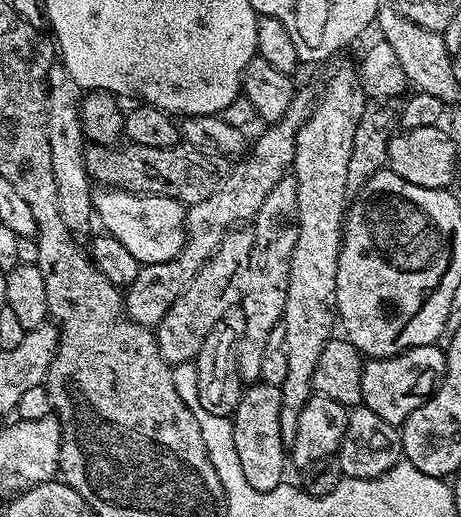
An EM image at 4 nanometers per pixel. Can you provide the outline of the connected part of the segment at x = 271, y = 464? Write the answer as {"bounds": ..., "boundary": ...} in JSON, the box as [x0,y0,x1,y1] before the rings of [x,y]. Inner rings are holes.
{"bounds":[231,380,285,494],"boundary":[[[262,380],[248,385],[239,397],[239,403],[231,418],[233,444],[237,448],[237,460],[241,460],[241,472],[254,490],[262,494],[284,485],[285,444],[281,440],[281,392],[278,386],[270,386]]]}

